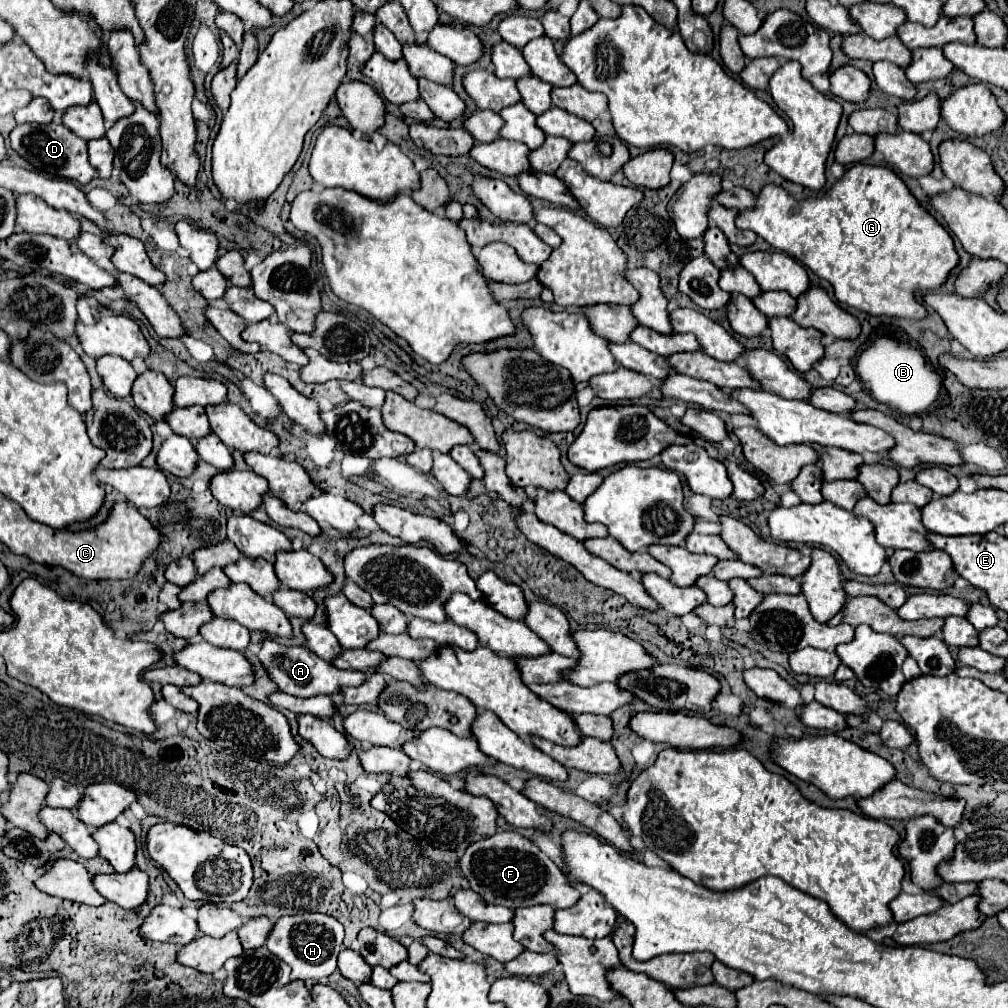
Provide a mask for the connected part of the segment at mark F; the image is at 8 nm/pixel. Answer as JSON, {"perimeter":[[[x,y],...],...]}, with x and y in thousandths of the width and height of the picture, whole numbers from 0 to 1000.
{"perimeter":[[[512,824],[492,826],[484,832],[468,836],[454,858],[466,874],[468,884],[488,898],[512,902],[544,896],[550,902],[563,902],[575,892],[575,884],[563,876],[563,870],[550,858],[550,854]]]}

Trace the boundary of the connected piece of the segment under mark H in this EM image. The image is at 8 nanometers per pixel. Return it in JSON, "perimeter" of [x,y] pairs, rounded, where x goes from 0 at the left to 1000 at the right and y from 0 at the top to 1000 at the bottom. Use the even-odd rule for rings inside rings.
{"perimeter":[[[302,906],[302,908],[284,908],[278,910],[264,932],[264,941],[272,945],[290,961],[290,971],[310,971],[323,973],[327,965],[333,963],[333,949],[339,941],[341,920],[331,910],[321,906]]]}

